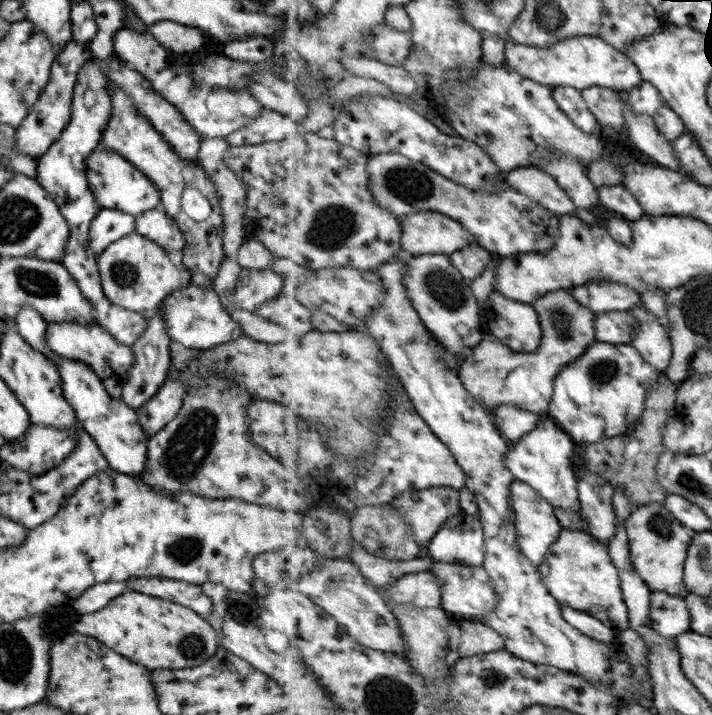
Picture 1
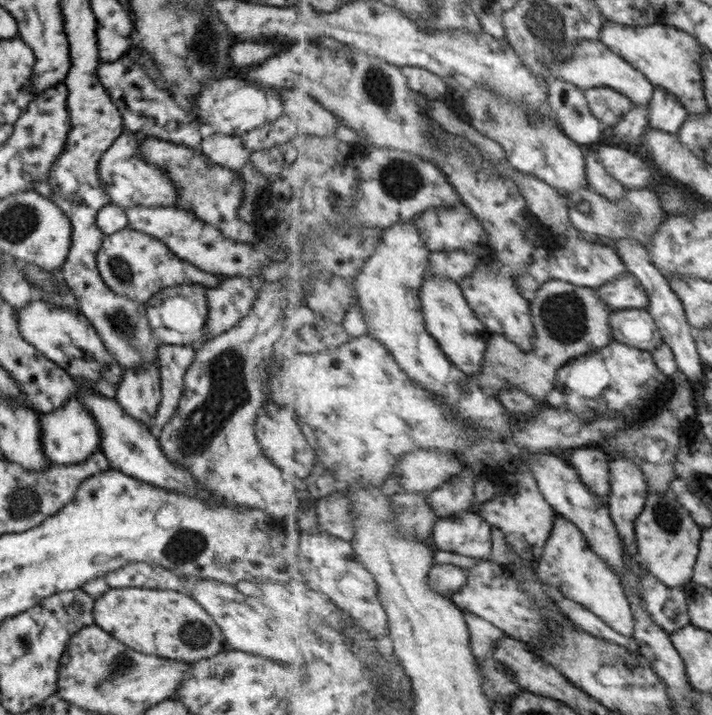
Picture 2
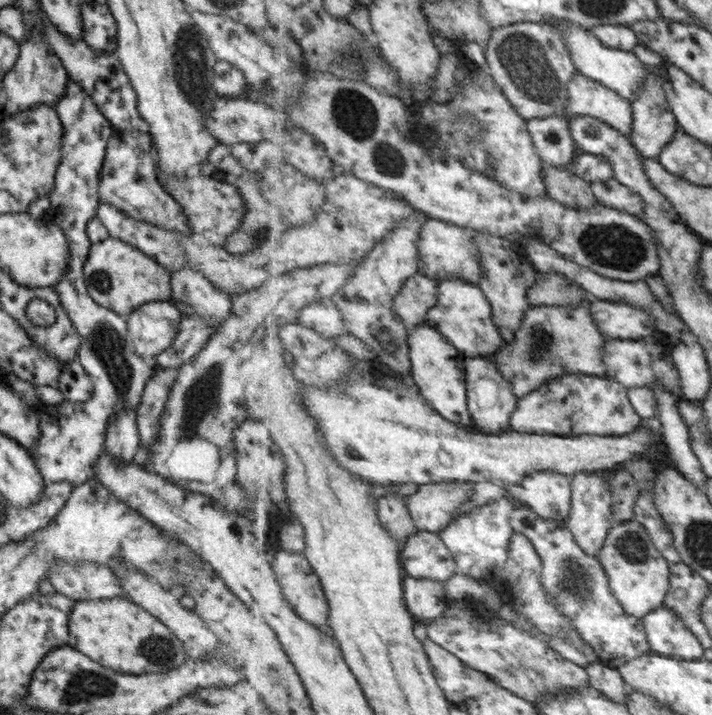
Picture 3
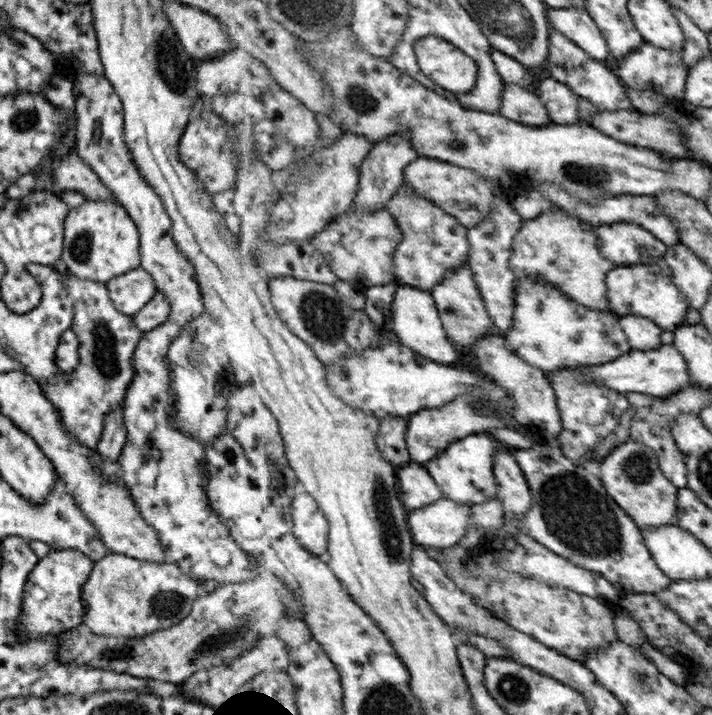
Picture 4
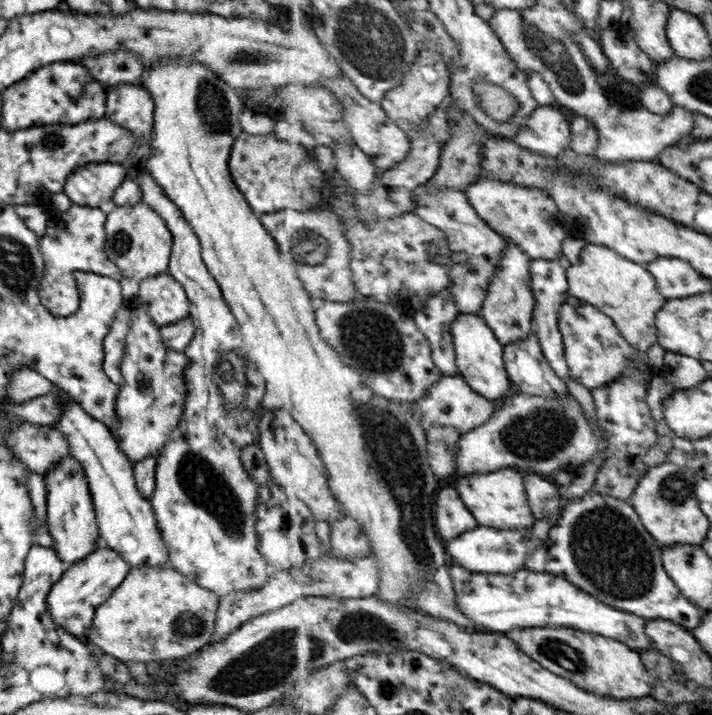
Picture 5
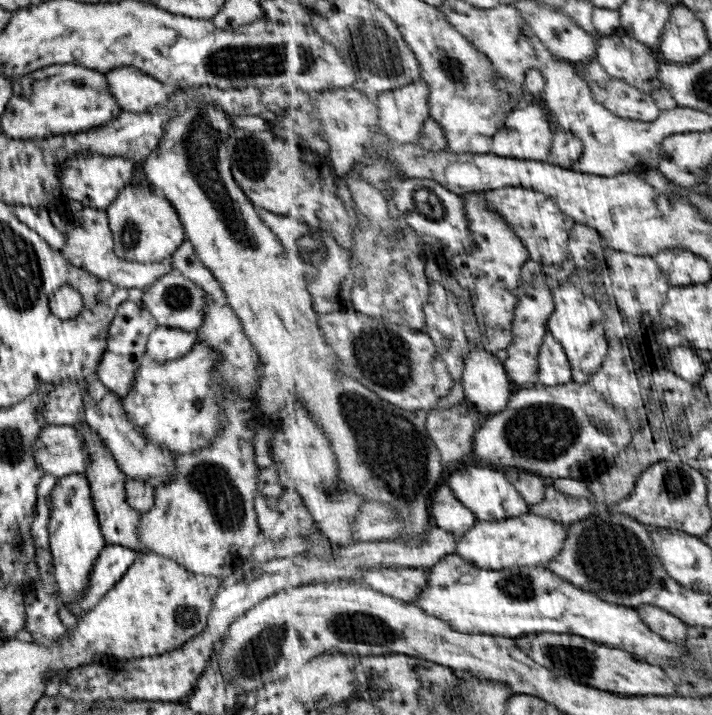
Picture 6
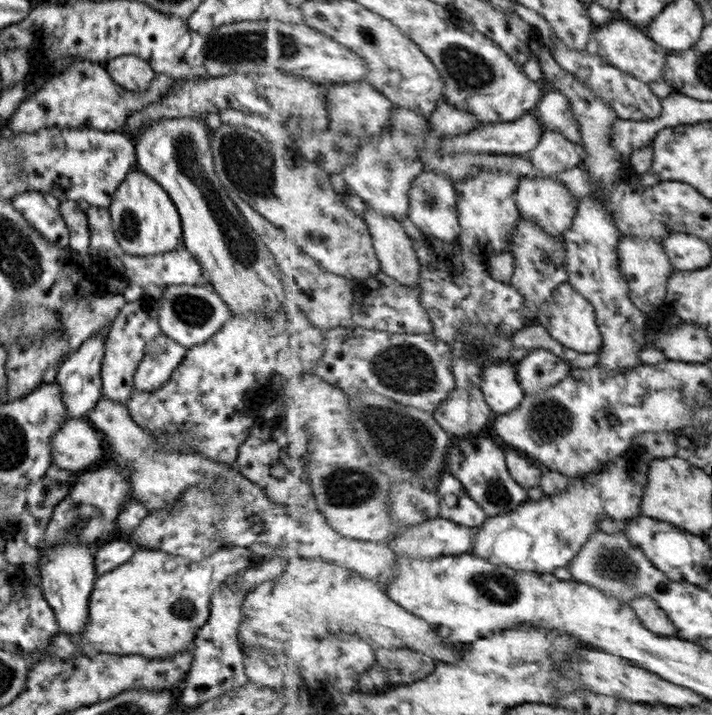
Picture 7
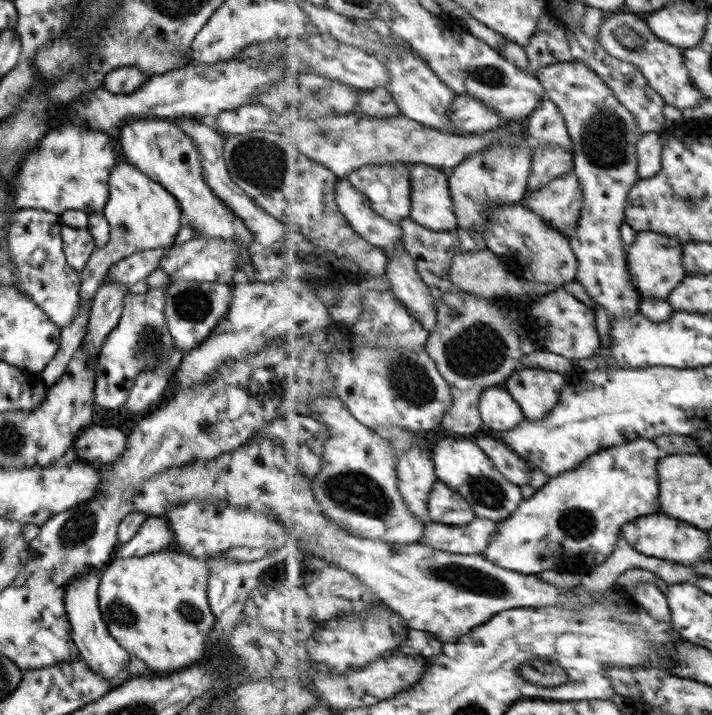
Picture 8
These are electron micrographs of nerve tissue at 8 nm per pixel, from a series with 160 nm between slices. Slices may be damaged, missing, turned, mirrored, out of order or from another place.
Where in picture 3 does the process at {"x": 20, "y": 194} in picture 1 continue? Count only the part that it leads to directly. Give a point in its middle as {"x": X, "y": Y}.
{"x": 35, "y": 253}

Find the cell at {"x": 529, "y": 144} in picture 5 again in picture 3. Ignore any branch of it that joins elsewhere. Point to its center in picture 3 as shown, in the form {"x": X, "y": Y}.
{"x": 563, "y": 186}

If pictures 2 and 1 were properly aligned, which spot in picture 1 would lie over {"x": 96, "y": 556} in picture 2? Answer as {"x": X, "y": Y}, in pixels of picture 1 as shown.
{"x": 96, "y": 558}

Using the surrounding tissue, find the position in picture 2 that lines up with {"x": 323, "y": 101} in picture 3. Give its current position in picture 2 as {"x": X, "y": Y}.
{"x": 346, "y": 74}

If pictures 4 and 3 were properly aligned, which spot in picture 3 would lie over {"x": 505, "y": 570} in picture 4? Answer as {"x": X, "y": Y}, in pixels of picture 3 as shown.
{"x": 498, "y": 635}

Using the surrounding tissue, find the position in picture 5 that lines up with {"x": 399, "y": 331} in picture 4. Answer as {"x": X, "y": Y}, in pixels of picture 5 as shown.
{"x": 449, "y": 352}

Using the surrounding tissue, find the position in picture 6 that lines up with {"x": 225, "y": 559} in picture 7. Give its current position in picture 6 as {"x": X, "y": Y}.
{"x": 226, "y": 562}

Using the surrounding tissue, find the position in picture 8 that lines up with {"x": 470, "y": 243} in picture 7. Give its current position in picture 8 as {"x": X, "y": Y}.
{"x": 469, "y": 247}

